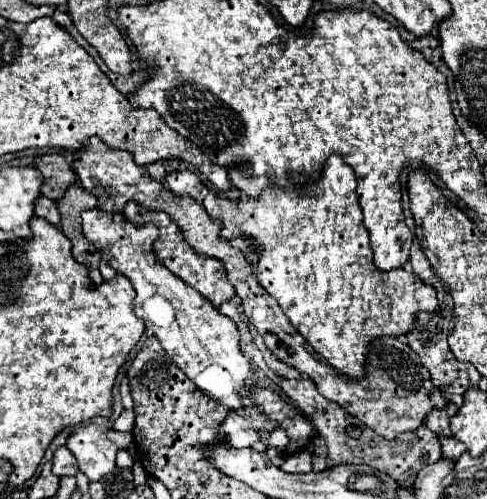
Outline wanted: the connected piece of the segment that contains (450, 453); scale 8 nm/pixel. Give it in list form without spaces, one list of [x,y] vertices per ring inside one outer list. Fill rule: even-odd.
[[[440,435],[440,443],[442,443],[442,453],[444,453],[444,459],[458,459],[466,449],[464,449],[464,443],[462,441],[456,441],[454,437],[446,437],[446,435]]]

